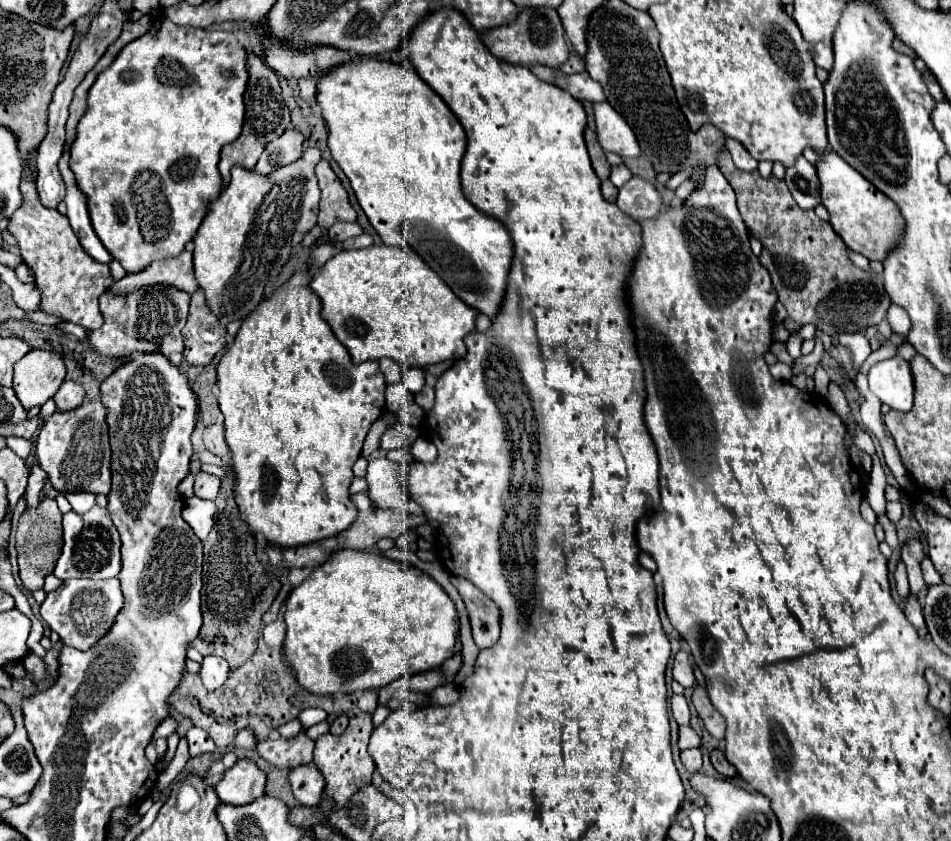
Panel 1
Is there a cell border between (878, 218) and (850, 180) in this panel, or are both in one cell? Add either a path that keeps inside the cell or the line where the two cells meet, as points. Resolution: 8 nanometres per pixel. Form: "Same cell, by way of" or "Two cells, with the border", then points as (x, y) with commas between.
Same cell, by way of (864, 195)

